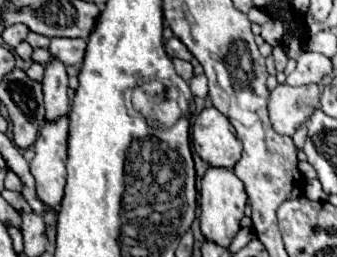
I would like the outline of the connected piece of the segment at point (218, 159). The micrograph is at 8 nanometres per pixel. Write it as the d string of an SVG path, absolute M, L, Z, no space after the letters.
M213 106L197 116L193 126L193 146L201 160L215 168L233 168L243 152L231 122Z

